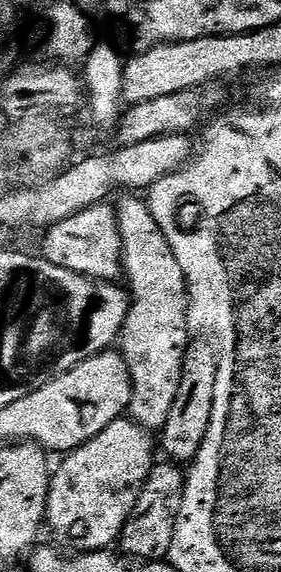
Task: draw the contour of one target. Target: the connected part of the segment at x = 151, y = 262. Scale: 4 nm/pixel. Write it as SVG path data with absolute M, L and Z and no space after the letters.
M124 195L120 202L115 202L118 231L122 239L123 276L130 290L130 304L124 328L118 334L119 352L124 354L128 364L128 374L132 380L132 398L127 407L131 420L149 431L163 430L166 419L170 419L170 407L174 407L174 395L178 395L178 383L182 379L184 357L188 354L190 330L188 327L188 284L178 263L178 255L170 247L162 227L154 219L147 200L140 195Z

